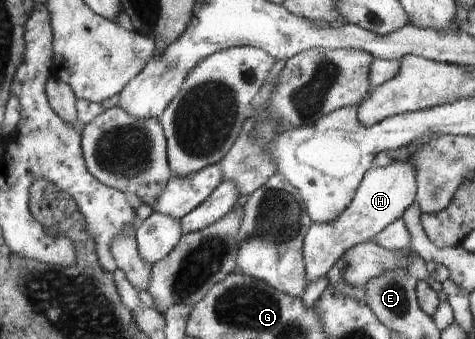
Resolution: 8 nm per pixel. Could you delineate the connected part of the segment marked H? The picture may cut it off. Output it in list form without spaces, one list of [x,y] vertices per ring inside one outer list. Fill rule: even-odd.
[[[397,161],[386,167],[374,166],[366,172],[354,199],[335,220],[328,223],[312,222],[303,241],[305,280],[308,285],[326,277],[330,269],[351,248],[370,241],[392,225],[415,202],[417,181],[413,163]]]

